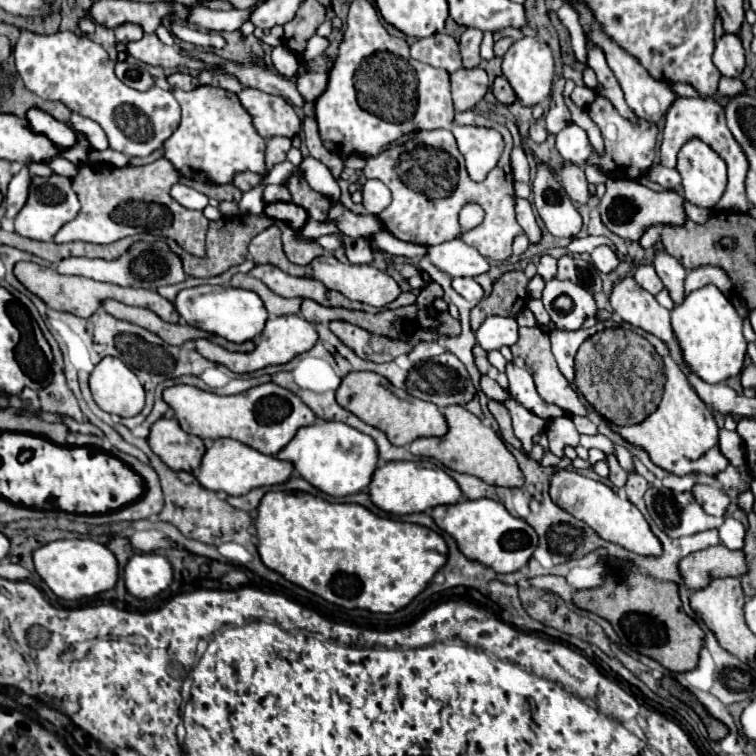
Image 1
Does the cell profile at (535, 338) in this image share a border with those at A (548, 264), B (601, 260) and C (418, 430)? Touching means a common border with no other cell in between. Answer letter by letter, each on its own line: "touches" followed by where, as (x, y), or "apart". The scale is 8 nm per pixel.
A: apart
B: apart
C: apart

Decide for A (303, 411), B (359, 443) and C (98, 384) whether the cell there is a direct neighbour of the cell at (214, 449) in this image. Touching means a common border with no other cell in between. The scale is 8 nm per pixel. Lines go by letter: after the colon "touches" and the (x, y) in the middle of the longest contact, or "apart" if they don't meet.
A: touches (243, 443)
B: touches (287, 461)
C: apart

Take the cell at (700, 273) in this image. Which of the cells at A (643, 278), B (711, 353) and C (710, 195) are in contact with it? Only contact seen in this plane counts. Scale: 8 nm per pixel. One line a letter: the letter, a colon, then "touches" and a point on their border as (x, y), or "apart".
A: apart
B: touches (708, 285)
C: apart

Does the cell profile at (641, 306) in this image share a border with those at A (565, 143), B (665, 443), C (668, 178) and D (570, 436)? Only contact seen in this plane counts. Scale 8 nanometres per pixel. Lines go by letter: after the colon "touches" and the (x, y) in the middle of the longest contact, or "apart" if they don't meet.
A: apart
B: touches (653, 335)
C: apart
D: apart

